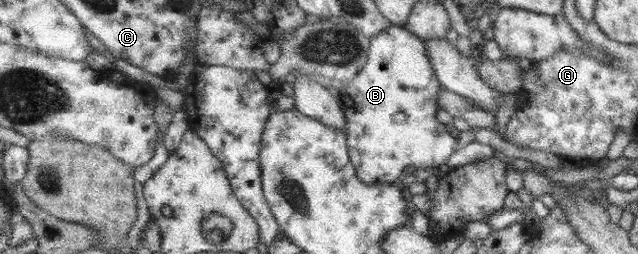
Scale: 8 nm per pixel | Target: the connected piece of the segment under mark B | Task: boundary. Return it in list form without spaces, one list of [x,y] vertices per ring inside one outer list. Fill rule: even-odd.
[[[393,25],[378,36],[372,37],[369,57],[364,68],[356,78],[337,86],[348,122],[346,130],[351,161],[356,167],[357,176],[368,185],[397,183],[405,176],[406,168],[410,166],[424,172],[433,166],[448,165],[450,157],[462,148],[458,144],[458,138],[454,138],[438,120],[442,84],[432,66],[431,57],[428,56],[427,44],[407,26]],[[396,112],[406,114],[406,121],[396,122]]]

